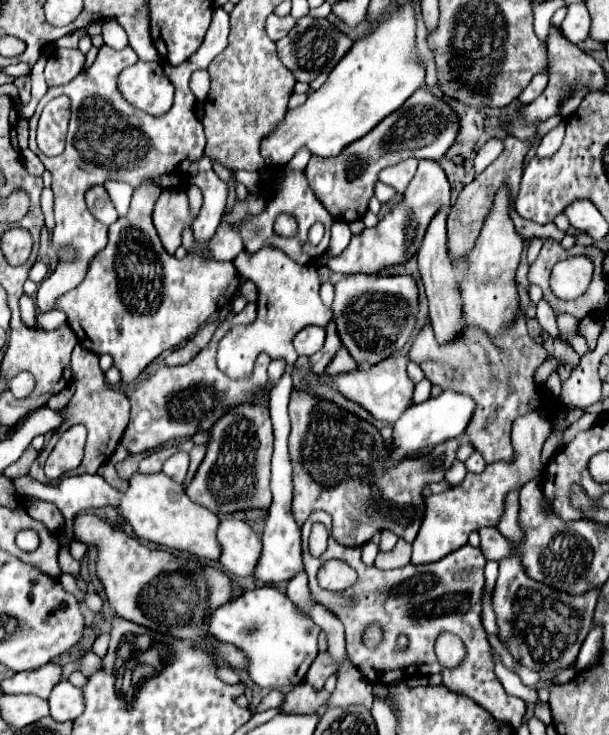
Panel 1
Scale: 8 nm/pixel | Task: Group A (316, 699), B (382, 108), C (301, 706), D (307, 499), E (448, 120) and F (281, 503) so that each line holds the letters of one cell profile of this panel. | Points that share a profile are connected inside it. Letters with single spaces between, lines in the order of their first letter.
A C
B
D
E
F

